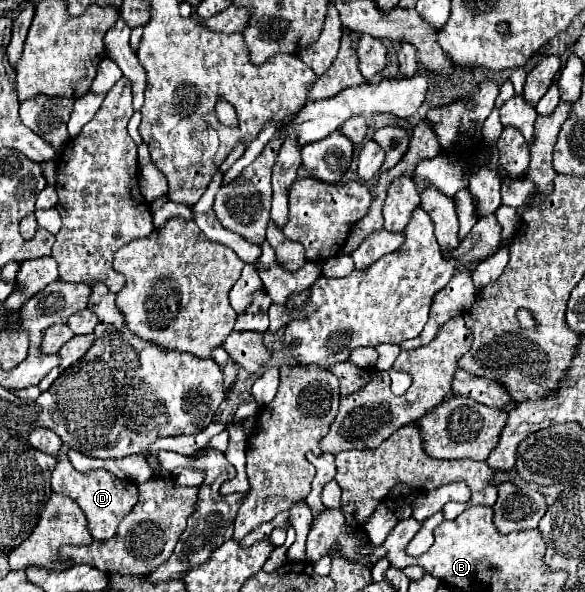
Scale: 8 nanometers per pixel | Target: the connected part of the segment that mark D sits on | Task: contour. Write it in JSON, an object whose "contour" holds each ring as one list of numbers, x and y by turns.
{"contour":[[60,452,57,458,56,468,52,472,52,490,58,494,66,494,72,498,82,512,88,518,88,530,94,540,110,540,116,534,116,528,120,520,132,510,132,506,138,502,138,488,130,480,120,480,108,470,88,470,78,472,66,452]]}

